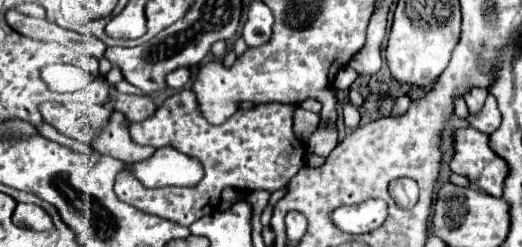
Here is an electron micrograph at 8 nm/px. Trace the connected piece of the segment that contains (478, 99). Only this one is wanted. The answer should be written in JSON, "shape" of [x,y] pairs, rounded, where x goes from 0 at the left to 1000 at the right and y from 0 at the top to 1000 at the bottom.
{"shape":[[[912,360],[912,368],[900,368],[900,385],[893,385],[893,393],[889,393],[889,409],[893,409],[893,425],[897,425],[900,466],[912,466],[912,457],[923,441],[931,385],[935,385],[935,368]]]}

